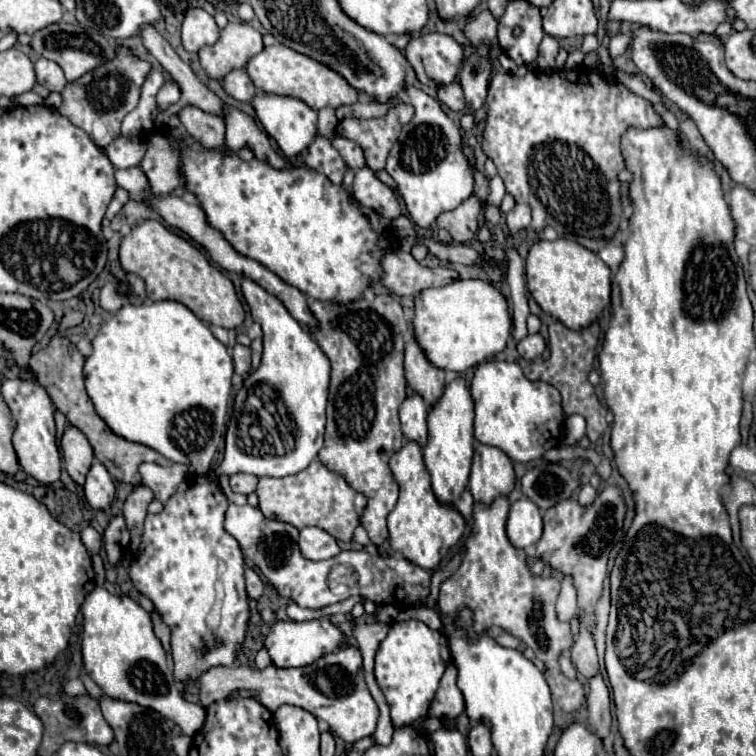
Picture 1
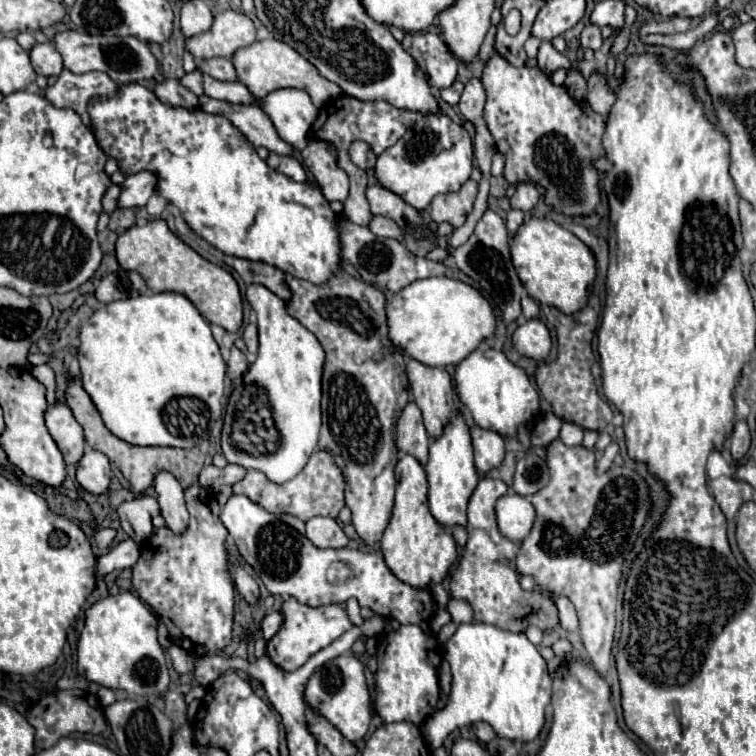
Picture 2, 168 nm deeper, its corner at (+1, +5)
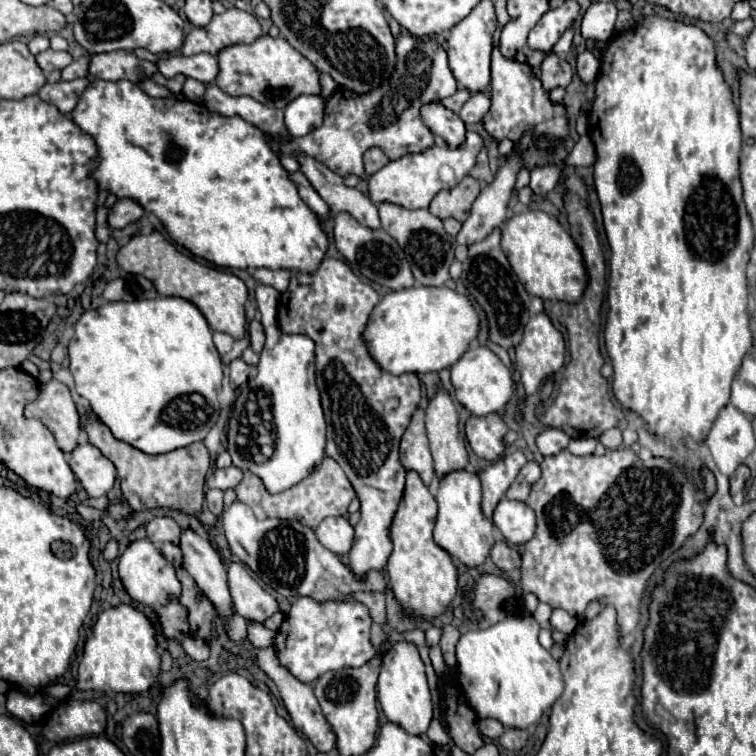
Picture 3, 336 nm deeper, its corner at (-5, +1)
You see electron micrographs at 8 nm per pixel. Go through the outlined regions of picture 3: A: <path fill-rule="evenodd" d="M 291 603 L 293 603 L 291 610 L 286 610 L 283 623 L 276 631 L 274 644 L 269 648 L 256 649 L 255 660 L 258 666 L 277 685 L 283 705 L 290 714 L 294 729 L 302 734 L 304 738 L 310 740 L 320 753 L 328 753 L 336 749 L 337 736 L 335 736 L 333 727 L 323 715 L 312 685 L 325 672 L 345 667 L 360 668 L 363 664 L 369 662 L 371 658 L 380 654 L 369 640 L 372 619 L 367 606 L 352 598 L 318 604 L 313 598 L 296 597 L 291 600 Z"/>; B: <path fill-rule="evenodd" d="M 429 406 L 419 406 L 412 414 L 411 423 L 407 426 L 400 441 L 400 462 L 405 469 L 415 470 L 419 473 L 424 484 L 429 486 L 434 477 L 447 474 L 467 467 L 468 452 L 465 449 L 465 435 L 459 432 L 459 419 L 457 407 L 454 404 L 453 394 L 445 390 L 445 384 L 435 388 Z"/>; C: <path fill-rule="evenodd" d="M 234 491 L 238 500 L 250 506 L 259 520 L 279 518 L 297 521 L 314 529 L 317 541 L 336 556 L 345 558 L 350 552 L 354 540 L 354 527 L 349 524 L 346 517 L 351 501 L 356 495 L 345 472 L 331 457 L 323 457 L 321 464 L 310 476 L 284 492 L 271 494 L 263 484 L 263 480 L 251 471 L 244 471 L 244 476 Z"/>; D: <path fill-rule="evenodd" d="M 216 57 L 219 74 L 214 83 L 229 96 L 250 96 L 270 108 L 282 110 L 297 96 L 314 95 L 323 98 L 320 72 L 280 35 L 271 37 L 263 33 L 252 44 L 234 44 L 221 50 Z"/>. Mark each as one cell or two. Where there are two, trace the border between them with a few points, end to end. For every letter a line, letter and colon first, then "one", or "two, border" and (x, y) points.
A: two, border (272, 644), (278, 661), (297, 679), (312, 684)
B: two, border (424, 408), (423, 421), (425, 433), (436, 476)
C: two, border (345, 517), (340, 515), (326, 517), (314, 529)
D: one

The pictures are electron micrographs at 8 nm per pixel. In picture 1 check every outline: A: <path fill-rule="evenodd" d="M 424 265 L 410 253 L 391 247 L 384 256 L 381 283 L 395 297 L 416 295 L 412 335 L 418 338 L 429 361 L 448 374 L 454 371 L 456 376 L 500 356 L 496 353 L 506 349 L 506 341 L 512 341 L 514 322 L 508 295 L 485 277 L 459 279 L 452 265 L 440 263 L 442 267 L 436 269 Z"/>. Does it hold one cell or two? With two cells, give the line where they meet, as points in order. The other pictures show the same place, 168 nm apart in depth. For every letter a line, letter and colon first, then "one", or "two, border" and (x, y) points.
A: two, border (458, 278), (442, 286), (424, 288), (416, 295)

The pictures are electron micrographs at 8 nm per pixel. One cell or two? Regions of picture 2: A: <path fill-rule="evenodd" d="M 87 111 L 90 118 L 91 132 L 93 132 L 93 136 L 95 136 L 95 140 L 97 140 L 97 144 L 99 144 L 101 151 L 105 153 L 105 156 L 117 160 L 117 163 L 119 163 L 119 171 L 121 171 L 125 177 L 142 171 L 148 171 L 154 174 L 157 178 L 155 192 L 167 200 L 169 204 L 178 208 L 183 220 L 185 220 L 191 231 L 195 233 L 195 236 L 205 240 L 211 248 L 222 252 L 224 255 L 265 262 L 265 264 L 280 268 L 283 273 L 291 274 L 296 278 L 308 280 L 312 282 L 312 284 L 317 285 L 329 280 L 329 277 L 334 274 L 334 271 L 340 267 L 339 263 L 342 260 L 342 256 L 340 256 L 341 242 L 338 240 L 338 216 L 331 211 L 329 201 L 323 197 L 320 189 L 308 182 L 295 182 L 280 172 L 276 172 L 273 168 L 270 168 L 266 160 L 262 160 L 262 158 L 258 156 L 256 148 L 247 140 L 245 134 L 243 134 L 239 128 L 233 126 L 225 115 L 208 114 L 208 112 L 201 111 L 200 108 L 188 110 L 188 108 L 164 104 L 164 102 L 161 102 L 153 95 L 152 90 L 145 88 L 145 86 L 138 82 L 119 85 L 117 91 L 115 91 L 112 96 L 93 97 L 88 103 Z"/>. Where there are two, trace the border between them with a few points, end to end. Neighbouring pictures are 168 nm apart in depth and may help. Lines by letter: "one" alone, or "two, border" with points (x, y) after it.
A: one

